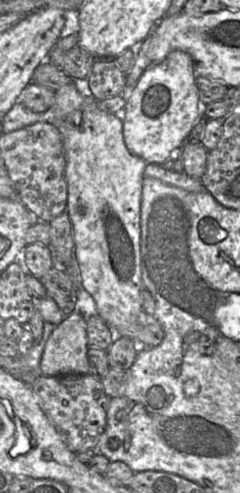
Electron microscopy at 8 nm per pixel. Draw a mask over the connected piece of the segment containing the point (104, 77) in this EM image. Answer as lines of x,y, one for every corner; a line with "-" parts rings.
96,60
86,78
90,95
96,100
121,96
125,90
126,75
118,69
113,60

